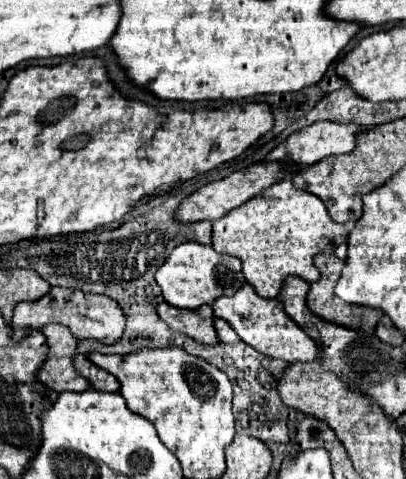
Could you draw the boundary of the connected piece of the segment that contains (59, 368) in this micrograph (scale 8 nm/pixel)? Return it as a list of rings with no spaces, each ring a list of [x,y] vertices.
[[[48,324],[40,330],[48,336],[48,358],[38,370],[38,380],[56,392],[82,392],[90,388],[90,382],[74,372],[72,358],[76,354],[76,338],[62,324]]]

